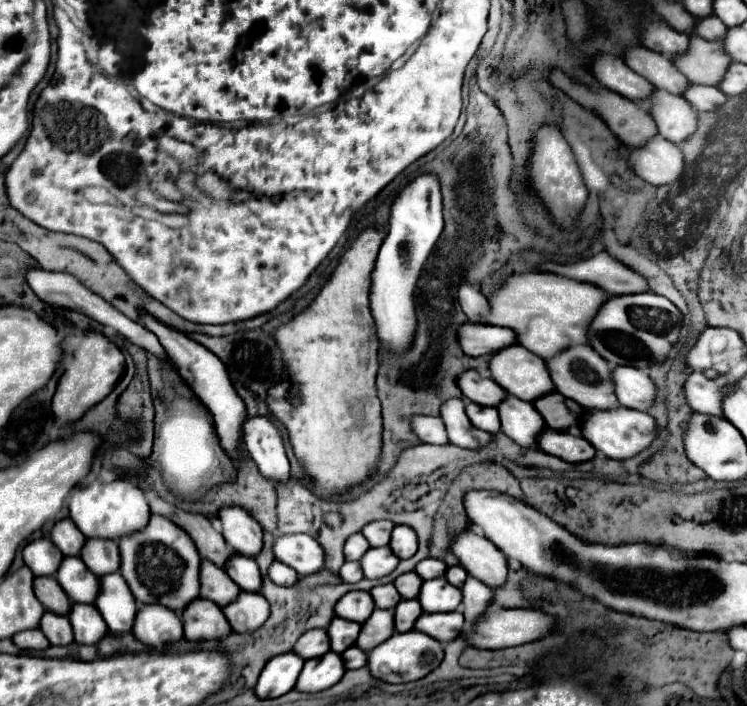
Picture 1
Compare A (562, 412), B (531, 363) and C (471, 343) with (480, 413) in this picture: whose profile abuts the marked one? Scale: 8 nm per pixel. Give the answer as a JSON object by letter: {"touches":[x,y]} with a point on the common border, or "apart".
{"A":"apart","B":"apart","C":"apart"}

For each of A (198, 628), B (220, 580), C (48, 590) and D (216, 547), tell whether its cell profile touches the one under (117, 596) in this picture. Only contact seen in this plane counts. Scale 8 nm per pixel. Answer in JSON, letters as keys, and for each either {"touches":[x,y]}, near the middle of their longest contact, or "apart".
{"A":"apart","B":"apart","C":"apart","D":"apart"}

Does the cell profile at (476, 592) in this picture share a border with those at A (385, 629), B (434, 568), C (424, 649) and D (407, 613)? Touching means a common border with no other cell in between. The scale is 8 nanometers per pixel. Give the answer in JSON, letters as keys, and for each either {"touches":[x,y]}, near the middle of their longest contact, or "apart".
{"A":"apart","B":"apart","C":"apart","D":"apart"}

